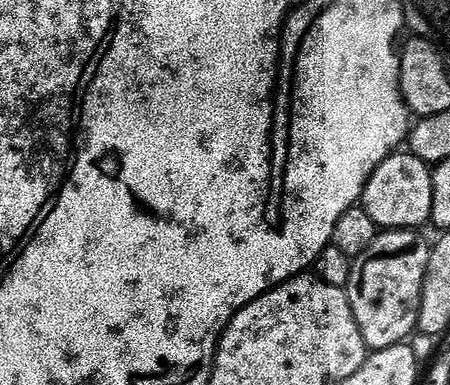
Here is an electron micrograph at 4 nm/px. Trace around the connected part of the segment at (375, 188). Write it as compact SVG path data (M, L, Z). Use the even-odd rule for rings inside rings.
M393 153L382 160L364 187L362 206L380 229L420 229L432 218L433 168L411 153Z

